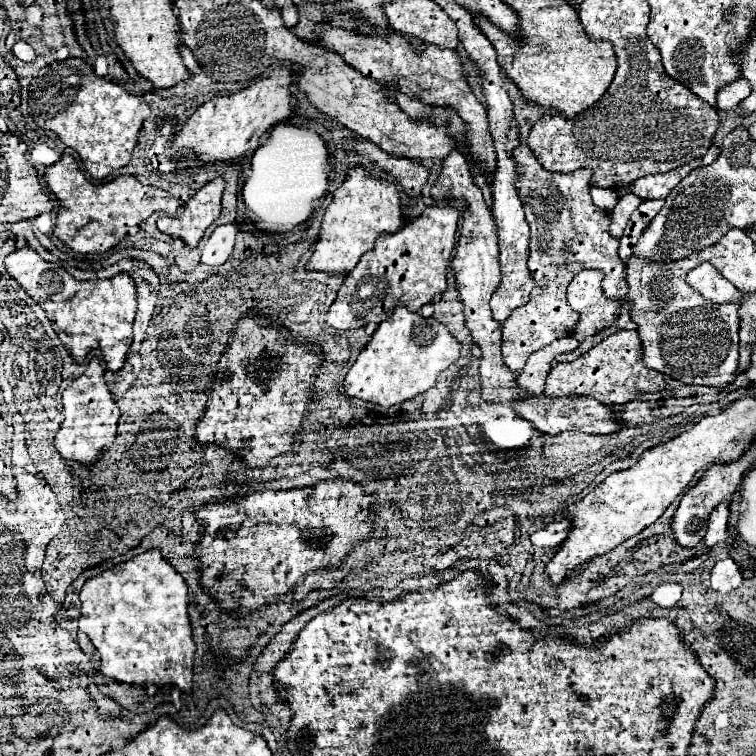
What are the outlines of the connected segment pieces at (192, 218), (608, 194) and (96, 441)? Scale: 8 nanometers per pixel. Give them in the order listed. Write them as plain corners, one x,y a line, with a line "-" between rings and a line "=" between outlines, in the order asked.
215,178
207,182
185,206
181,216
161,216
157,220
157,228
171,238
181,238
189,248
195,248
203,238
205,230
219,218
221,214
221,194
225,188
223,178
=
593,186
591,196
593,196
595,206
603,208
603,210
611,210
617,204
617,192
615,190
603,190
603,188
=
93,358
85,370
85,374
63,392
63,414
65,422
61,424
57,436
55,436
55,448
57,452
67,458
81,464
95,464
103,452
107,452
117,436
117,424
119,424
119,408
113,402
111,392
107,390
107,384
103,380
103,368
97,358

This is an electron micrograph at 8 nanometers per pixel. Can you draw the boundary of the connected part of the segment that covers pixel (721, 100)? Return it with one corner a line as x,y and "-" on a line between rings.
739,78
739,80
731,82
731,84
725,84
725,86
717,92
717,108
719,108
719,110
735,108
751,91
751,85
745,78

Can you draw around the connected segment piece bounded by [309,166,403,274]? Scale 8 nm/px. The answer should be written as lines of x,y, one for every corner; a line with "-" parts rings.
361,166
349,170
347,180
335,192
325,210
321,232
315,242
315,252
309,260
309,270
325,274
343,274
343,268
355,268
359,258
375,246
379,234
393,234
403,226
397,188
391,182
365,176

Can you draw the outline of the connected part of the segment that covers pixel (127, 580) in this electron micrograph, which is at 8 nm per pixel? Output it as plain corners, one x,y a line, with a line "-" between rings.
147,550
123,564
117,564
111,570
105,570
101,576
87,580
79,598
81,598
79,630
91,638
93,646
101,654
101,674
117,682
135,686
173,684
179,686
179,690
183,692
191,690
195,642
187,614
189,606
187,584
175,572
175,568
163,560
159,550

